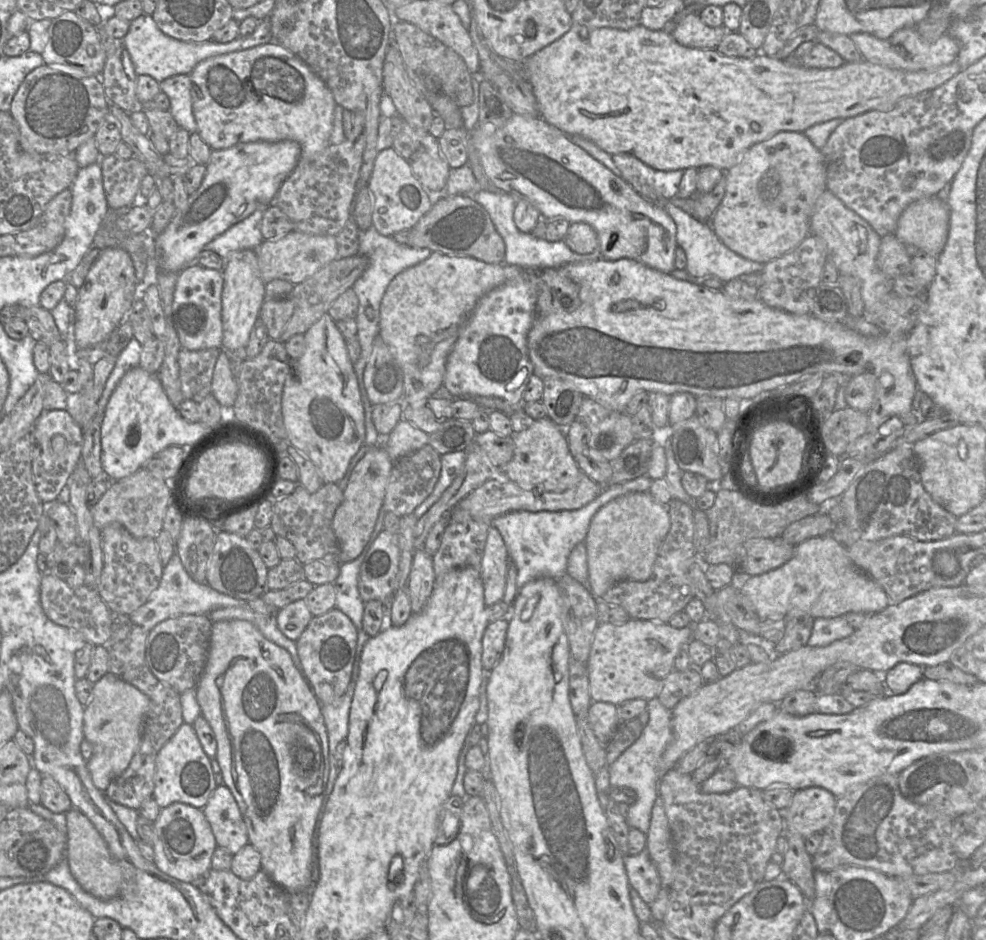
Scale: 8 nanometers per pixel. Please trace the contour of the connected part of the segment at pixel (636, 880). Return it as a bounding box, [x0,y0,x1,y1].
[624,847,661,906]

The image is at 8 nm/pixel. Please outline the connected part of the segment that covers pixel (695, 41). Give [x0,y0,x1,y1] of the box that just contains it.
[671,12,728,49]

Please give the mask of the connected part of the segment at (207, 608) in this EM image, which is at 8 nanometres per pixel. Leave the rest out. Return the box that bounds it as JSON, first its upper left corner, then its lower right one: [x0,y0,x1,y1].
[129,553,247,632]

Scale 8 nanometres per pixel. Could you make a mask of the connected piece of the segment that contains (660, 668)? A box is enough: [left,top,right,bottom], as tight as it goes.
[586,619,693,706]

